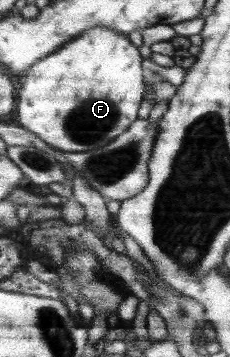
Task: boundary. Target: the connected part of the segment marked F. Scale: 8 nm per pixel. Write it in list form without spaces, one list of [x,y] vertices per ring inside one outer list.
[[[98,25],[38,59],[22,76],[19,85],[20,126],[36,134],[46,144],[60,147],[65,152],[96,150],[122,135],[128,124],[138,118],[138,108],[144,98],[142,56],[128,40],[128,34]]]

